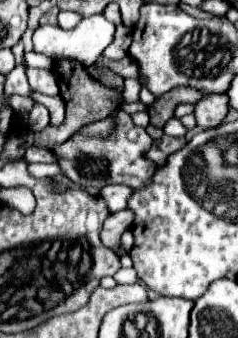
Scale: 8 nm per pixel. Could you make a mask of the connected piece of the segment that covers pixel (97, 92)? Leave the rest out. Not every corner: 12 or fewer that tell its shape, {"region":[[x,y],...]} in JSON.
{"region":[[78,60],[52,68],[66,118],[34,135],[52,148],[109,116],[121,94],[94,80]]}

